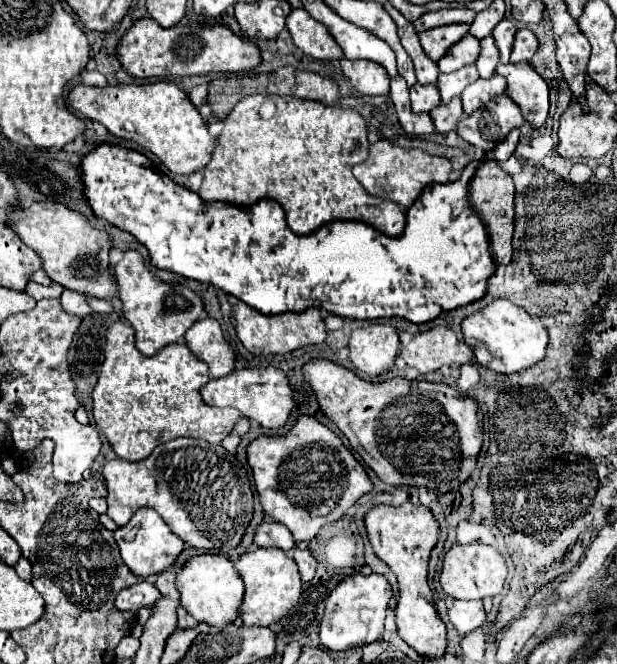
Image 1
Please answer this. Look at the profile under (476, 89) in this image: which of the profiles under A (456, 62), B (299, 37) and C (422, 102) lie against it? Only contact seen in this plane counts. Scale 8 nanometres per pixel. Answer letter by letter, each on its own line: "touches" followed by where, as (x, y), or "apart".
A: apart
B: apart
C: apart

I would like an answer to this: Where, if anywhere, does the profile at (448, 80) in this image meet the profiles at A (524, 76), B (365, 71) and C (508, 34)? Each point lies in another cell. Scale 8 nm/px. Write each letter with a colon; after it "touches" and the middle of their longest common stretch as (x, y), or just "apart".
A: apart
B: apart
C: apart

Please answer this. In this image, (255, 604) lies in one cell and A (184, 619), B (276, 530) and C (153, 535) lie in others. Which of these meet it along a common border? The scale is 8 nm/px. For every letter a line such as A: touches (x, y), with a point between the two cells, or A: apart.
A: apart
B: touches (273, 547)
C: apart

